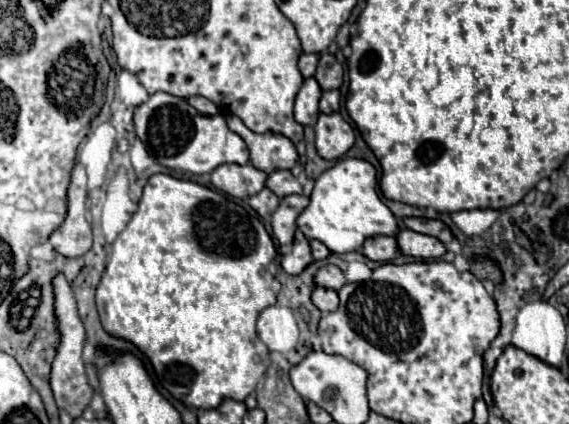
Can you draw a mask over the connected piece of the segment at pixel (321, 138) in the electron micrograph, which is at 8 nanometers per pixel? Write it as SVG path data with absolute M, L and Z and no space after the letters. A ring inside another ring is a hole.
M338 112L318 116L314 138L318 154L326 160L338 160L354 144L354 132Z

